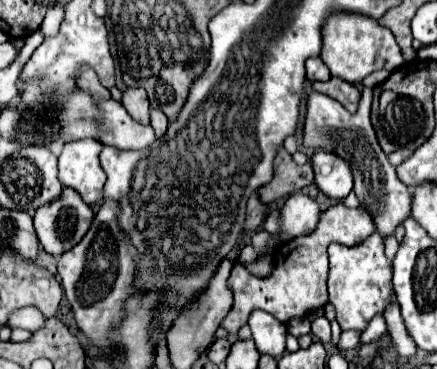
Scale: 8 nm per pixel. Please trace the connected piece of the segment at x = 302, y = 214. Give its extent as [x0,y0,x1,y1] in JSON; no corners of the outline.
[278,194,320,240]

